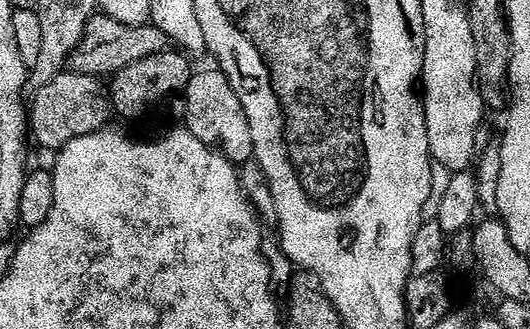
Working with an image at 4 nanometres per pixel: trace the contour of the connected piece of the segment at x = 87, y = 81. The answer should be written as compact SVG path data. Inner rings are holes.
M62 71L56 73L50 81L36 86L37 94L34 97L32 94L27 105L32 140L36 144L38 141L45 149L56 151L79 135L104 129L111 117L111 102L106 86L103 81L101 85L101 81L100 76L92 73Z

